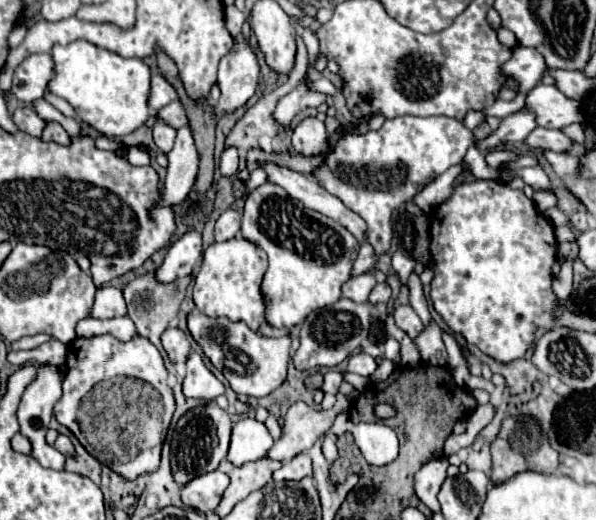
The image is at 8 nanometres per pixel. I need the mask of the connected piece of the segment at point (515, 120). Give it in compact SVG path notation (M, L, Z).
M519 110L519 112L503 118L501 124L499 124L499 128L493 130L489 136L485 136L485 138L477 144L477 148L479 148L481 152L489 152L489 150L499 148L499 146L505 144L505 142L521 142L521 140L525 140L525 136L527 136L535 126L537 126L537 124L535 124L535 116L531 116L531 112Z

